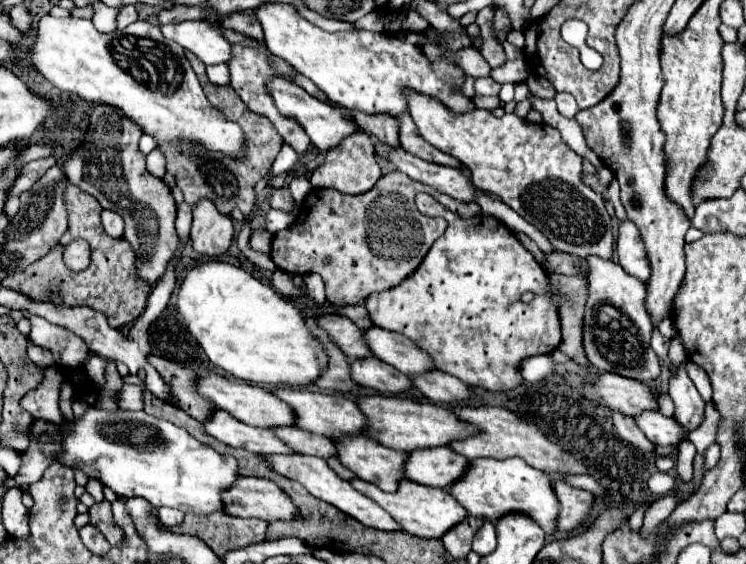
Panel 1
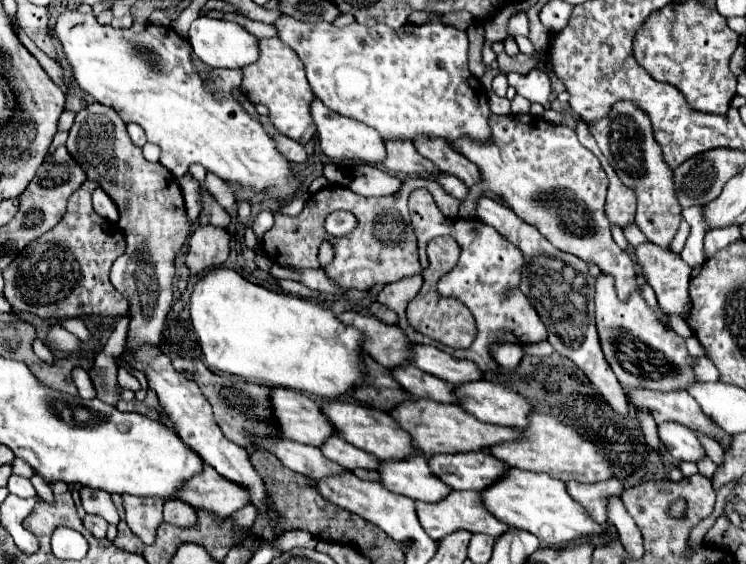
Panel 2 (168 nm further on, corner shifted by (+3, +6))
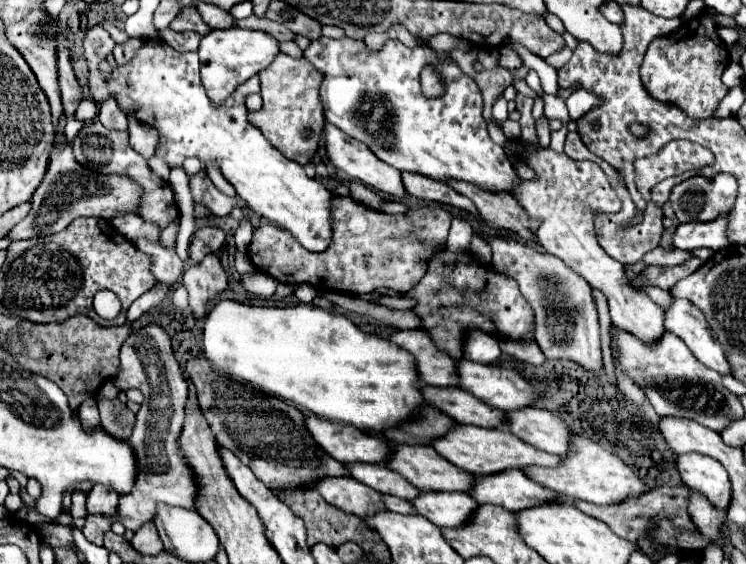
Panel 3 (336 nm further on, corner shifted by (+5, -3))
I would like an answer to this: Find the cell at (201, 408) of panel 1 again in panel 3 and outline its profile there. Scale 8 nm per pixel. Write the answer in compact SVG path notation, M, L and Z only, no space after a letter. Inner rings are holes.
M206 359L202 367L188 365L186 373L196 383L198 405L214 437L232 451L240 449L240 453L234 455L244 465L248 465L254 475L270 489L296 489L320 477L348 475L344 463L328 457L328 453L324 453L314 443L314 439L304 427L304 415L296 407L288 405L286 401L280 401L278 397L260 393L250 385L236 383L234 379L212 371Z

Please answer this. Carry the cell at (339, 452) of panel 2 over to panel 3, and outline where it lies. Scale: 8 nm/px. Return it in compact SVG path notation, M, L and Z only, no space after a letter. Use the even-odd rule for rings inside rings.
M350 463L348 465L350 477L356 481L388 495L396 495L400 499L414 499L418 495L418 489L404 481L398 473L390 471L384 465L372 465L372 463Z

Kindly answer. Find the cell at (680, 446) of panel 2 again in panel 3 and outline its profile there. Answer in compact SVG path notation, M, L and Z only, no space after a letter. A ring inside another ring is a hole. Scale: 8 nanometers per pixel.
M684 453L678 455L678 471L682 481L692 489L710 499L710 503L718 509L726 509L730 505L730 481L726 469L712 459L700 457L700 453Z

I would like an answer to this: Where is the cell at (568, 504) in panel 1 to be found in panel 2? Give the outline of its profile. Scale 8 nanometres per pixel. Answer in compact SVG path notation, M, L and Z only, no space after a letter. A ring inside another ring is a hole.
M618 478L606 480L602 484L568 482L568 492L574 500L578 500L590 512L590 516L594 516L600 522L606 522L608 498L622 494L622 482Z

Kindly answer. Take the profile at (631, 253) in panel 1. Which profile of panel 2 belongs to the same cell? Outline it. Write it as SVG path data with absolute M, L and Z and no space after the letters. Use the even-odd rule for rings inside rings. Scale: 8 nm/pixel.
M650 242L636 248L636 258L638 258L638 264L642 268L644 280L656 292L660 310L666 312L666 314L682 316L682 320L688 322L690 314L692 314L692 300L690 300L690 292L688 292L688 282L690 282L692 268L688 264L684 264L684 260L678 254L674 254L672 250L662 250L662 248L658 248Z

